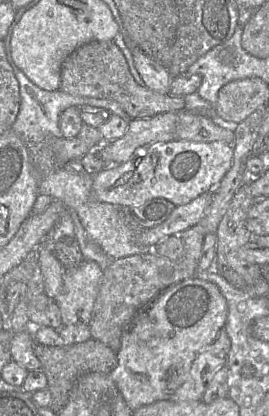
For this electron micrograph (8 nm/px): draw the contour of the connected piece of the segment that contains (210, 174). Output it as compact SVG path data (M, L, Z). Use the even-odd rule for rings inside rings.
M175 139L169 142L158 142L139 151L130 160L118 165L111 165L93 176L92 192L100 202L119 207L140 206L155 199L164 198L175 206L187 204L201 194L213 191L230 169L233 160L233 144L223 141L195 142Z

